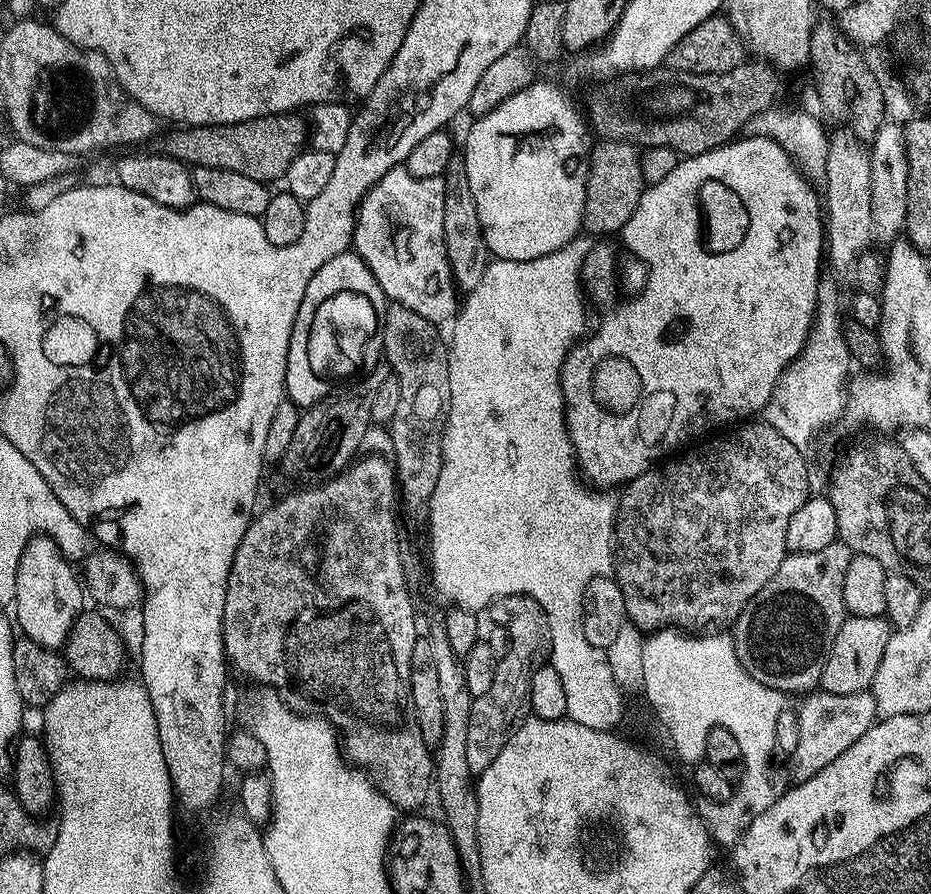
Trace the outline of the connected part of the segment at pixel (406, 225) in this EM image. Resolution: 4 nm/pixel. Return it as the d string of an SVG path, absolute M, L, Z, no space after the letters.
M407 167L395 168L365 194L356 210L356 229L352 231L352 248L366 262L385 297L393 304L406 306L406 310L414 310L414 314L422 314L437 326L447 325L458 311L458 289L452 282L442 230L447 193L444 176L414 178Z

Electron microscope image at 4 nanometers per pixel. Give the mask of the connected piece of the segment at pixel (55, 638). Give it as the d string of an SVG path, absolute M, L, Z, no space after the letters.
M37 534L22 550L16 571L15 627L19 631L21 628L24 631L21 633L27 639L53 650L63 649L72 623L80 615L86 601L86 592L77 569L75 572L70 565L64 563L68 562L59 546L49 536Z

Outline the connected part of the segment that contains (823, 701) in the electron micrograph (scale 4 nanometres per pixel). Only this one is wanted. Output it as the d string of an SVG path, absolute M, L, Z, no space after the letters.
M823 690L813 691L805 695L800 704L800 713L796 716L796 724L800 727L800 749L792 756L792 764L796 767L797 781L808 780L822 766L830 766L838 754L850 750L866 730L876 723L876 703L871 691L858 694L830 694Z

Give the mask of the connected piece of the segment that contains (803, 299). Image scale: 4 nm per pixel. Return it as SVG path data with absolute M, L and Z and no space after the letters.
M748 134L709 152L681 158L667 178L645 187L638 202L638 210L634 210L634 214L630 214L630 222L626 222L622 239L625 246L632 251L629 253L635 254L648 265L646 282L633 295L636 296L633 300L628 300L625 304L618 305L613 312L605 314L604 321L596 328L596 333L594 328L591 334L585 335L577 343L569 352L560 375L564 395L564 419L572 446L576 449L576 463L583 479L591 482L597 489L619 489L635 476L641 476L647 468L679 453L697 438L707 437L717 430L747 421L751 412L763 413L766 402L770 402L770 394L774 394L778 378L803 352L804 345L813 335L816 306L822 296L820 260L822 264L826 256L826 220L822 215L822 200L817 189L815 192L808 185L807 178L799 170L801 171L797 161L777 140L771 140L769 136Z

